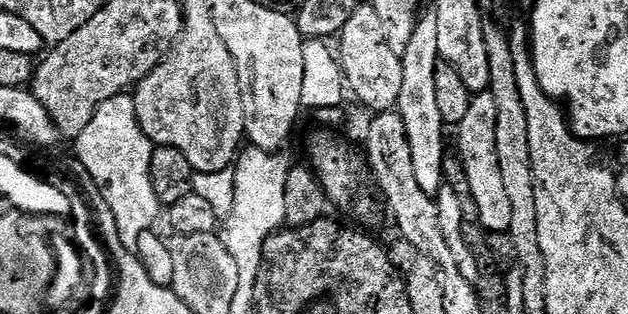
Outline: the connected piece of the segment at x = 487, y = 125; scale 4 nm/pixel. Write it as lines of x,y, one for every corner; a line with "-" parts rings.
488,92
475,94
467,116
455,127
457,149
455,154
461,159
466,170
467,182
471,186
476,207
479,208
479,220
484,231
490,235
508,235
511,228
510,198
506,195
502,173
499,168
499,155
496,152
495,96

